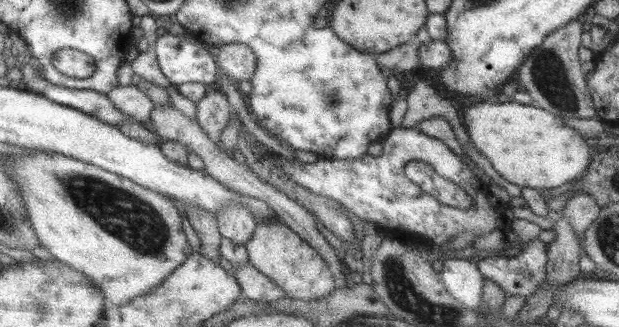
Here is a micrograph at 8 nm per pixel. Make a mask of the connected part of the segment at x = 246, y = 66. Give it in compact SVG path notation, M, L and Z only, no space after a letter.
M232 43L220 48L220 65L236 83L252 81L259 70L259 56L247 44Z

